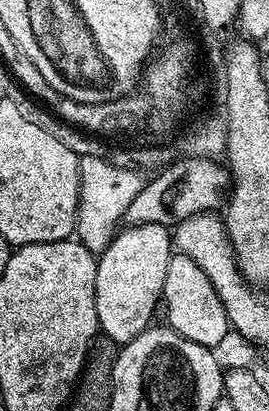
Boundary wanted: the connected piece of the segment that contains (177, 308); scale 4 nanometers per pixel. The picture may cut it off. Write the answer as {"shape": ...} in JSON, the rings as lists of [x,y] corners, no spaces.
{"shape":[[[174,252],[167,263],[167,279],[163,283],[163,313],[168,328],[173,329],[183,339],[191,339],[191,343],[199,343],[203,347],[216,350],[217,345],[225,341],[225,336],[231,333],[229,316],[219,299],[215,295],[215,287],[211,287],[211,279],[203,275],[199,263],[187,259],[187,255]]]}

